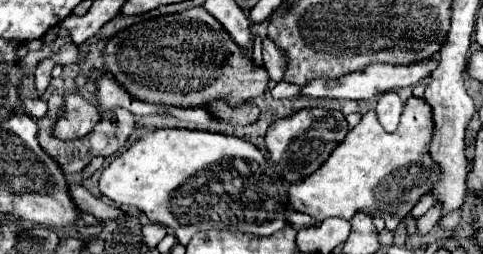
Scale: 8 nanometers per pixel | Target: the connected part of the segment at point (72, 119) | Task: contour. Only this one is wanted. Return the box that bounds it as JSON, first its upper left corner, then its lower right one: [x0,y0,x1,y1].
[53,93,101,141]

